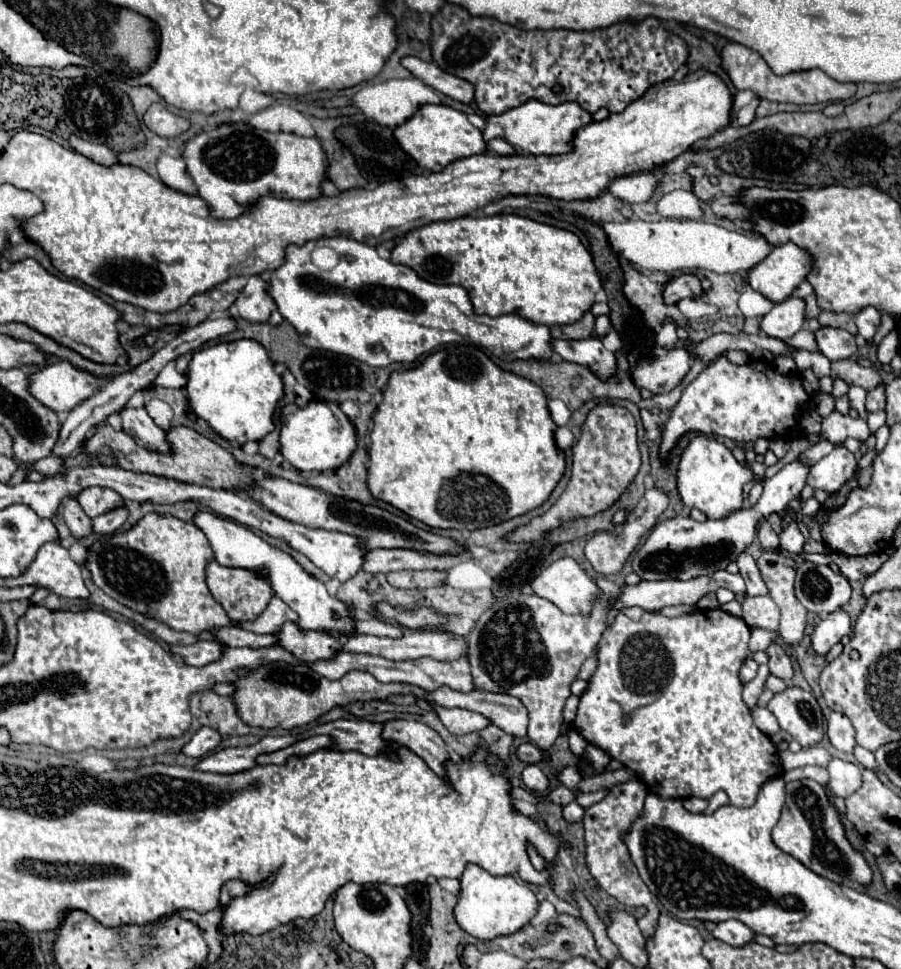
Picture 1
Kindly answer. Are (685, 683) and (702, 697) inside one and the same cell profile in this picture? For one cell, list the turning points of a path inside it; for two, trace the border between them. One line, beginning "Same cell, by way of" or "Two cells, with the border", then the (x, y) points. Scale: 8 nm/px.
Same cell, by way of (692, 690)

